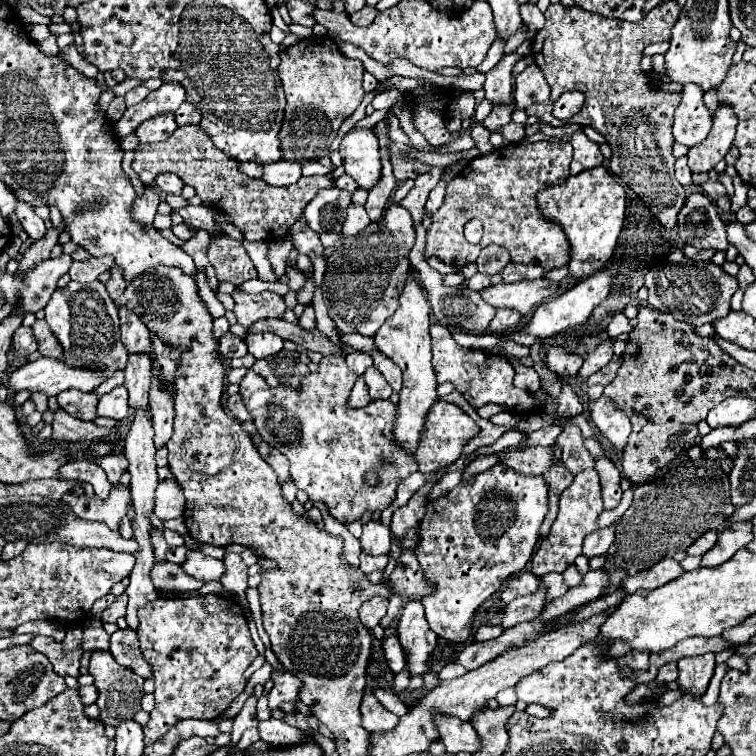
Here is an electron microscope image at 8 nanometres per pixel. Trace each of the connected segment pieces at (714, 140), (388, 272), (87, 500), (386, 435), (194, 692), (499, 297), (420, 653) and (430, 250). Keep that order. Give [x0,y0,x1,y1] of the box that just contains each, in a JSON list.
[[687,104,737,174],[323,202,415,336],[61,484,131,530],[239,356,417,524],[139,594,257,744],[479,280,559,314],[397,600,437,674],[425,140,573,270]]

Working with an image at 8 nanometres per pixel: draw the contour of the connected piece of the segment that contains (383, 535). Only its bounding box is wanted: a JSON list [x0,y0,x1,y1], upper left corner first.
[359,522,391,554]

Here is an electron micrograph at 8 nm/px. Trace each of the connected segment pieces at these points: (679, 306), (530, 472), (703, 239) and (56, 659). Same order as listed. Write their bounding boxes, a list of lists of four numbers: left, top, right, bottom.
[[645,248,739,326],[499,448,573,540],[677,192,729,250],[31,626,83,676]]

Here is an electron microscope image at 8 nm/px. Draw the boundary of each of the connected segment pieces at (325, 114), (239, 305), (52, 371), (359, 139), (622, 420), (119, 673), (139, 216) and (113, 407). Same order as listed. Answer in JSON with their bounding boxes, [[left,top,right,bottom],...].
[[279,36,365,164],[235,290,285,326],[7,358,103,396],[339,128,381,190],[589,396,631,452],[89,650,145,726],[131,186,161,226],[97,386,127,420]]

